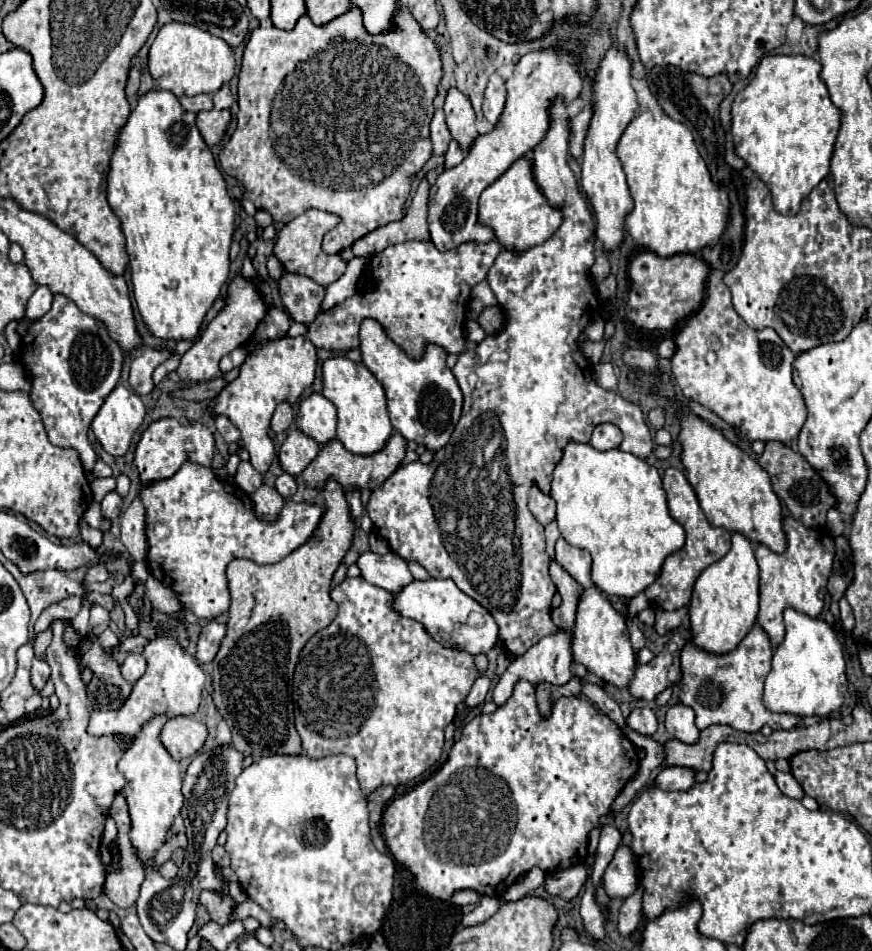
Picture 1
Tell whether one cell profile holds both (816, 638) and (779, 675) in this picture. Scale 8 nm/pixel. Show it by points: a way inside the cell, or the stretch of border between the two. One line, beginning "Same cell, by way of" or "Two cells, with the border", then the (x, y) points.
Same cell, by way of (780, 675)

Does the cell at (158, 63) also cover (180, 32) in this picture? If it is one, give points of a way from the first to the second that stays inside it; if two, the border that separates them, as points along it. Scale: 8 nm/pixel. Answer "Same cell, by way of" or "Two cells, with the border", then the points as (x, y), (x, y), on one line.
Same cell, by way of (171, 54)

